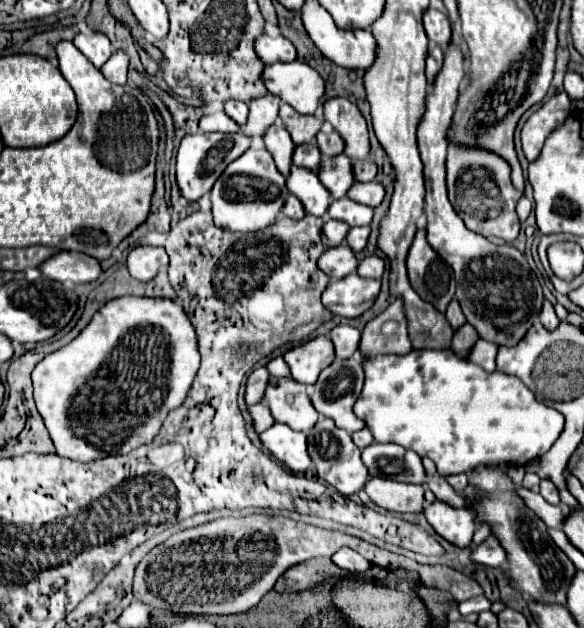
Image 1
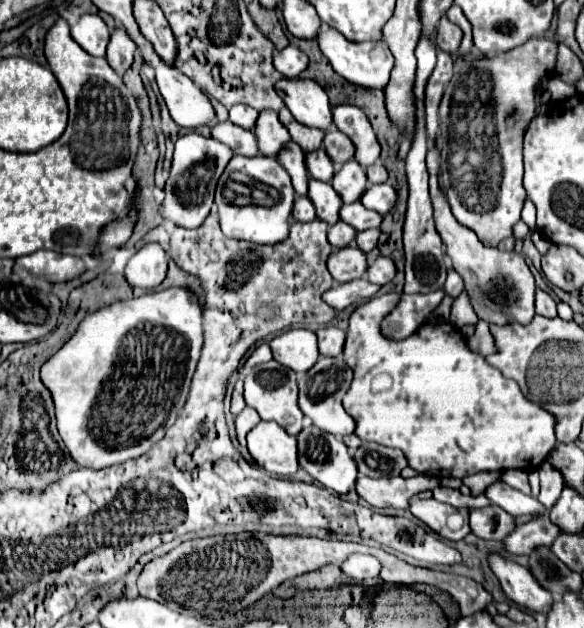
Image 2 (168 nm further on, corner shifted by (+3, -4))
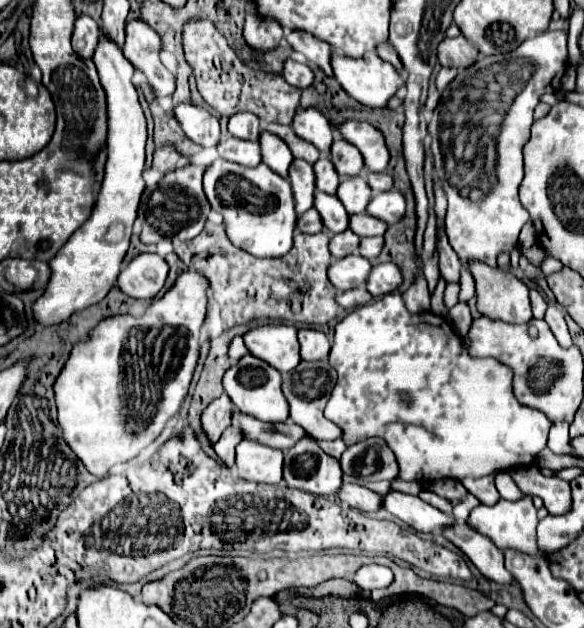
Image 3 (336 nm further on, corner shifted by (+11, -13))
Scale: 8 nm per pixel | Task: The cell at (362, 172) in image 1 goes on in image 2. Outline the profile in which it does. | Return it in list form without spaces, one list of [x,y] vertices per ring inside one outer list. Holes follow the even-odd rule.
[[[382,163],[370,165],[366,169],[366,175],[368,175],[370,183],[384,183],[384,181],[388,181],[388,171],[386,171],[386,167]]]

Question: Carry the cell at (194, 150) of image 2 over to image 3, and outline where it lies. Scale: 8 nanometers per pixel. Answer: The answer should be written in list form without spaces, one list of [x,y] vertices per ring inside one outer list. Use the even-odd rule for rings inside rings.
[[[188,164],[182,168],[176,168],[164,176],[164,180],[154,188],[146,190],[146,196],[140,206],[140,222],[142,232],[140,238],[144,244],[156,244],[162,238],[166,240],[192,240],[196,238],[210,212],[210,204],[206,200],[206,194],[202,190],[202,176],[206,172],[206,166]]]

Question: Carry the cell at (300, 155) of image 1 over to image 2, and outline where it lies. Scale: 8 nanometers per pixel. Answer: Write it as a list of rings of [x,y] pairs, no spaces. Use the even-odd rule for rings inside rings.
[[[322,147],[306,155],[306,165],[308,165],[310,177],[314,177],[318,181],[326,181],[326,183],[332,181],[334,165],[332,165],[332,159],[328,157],[328,153]]]

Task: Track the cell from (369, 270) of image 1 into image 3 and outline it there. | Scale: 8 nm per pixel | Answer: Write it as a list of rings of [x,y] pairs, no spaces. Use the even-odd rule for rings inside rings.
[[[378,264],[372,268],[370,276],[368,276],[368,292],[372,296],[384,296],[394,292],[398,286],[402,284],[402,274],[398,270],[398,266],[388,264]]]

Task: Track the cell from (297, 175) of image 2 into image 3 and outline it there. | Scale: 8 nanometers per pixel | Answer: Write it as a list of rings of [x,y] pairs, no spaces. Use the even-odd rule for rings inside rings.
[[[294,160],[288,170],[288,178],[292,184],[294,200],[296,200],[296,212],[304,214],[306,210],[312,208],[312,198],[314,198],[314,170],[308,162],[304,160]]]

